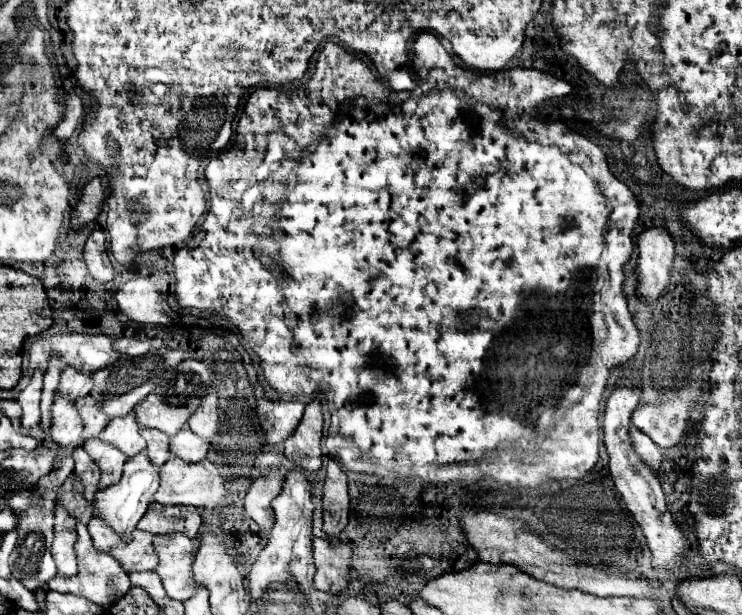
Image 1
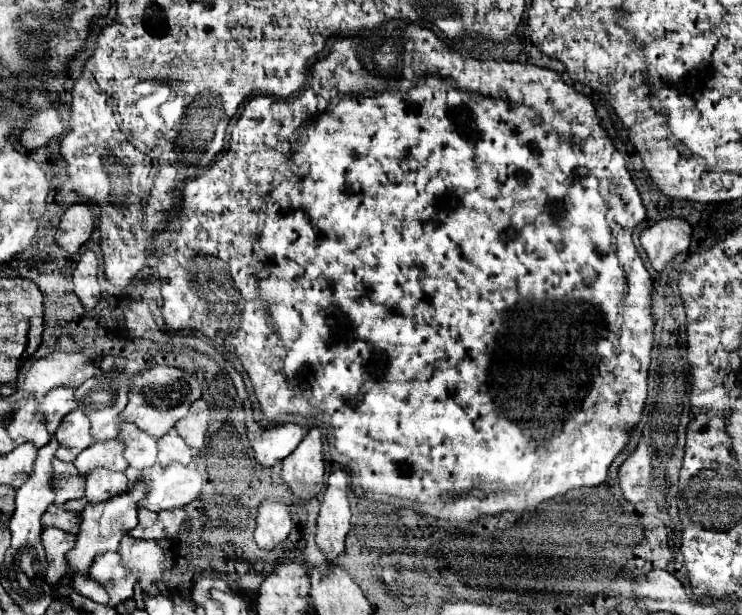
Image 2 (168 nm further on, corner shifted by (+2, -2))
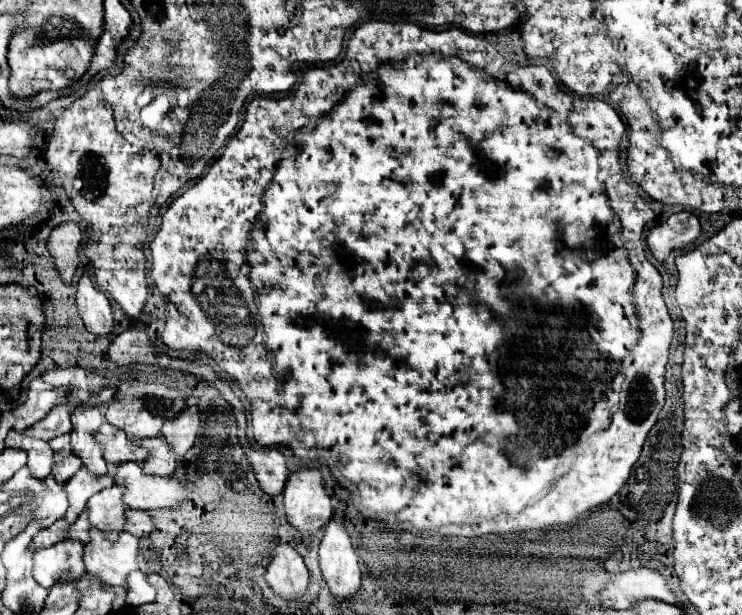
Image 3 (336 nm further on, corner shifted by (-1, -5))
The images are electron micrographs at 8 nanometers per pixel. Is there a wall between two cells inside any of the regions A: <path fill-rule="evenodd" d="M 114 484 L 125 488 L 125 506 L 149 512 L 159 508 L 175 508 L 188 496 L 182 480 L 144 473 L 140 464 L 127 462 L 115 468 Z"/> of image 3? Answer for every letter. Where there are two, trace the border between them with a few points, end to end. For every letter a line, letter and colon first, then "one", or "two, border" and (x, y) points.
A: one

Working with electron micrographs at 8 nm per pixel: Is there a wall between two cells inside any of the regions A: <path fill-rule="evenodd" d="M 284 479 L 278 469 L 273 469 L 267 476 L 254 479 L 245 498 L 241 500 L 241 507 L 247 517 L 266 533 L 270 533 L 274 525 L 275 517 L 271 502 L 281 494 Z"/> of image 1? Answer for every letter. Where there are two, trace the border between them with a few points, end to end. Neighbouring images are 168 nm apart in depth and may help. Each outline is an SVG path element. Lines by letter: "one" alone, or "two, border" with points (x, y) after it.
A: one

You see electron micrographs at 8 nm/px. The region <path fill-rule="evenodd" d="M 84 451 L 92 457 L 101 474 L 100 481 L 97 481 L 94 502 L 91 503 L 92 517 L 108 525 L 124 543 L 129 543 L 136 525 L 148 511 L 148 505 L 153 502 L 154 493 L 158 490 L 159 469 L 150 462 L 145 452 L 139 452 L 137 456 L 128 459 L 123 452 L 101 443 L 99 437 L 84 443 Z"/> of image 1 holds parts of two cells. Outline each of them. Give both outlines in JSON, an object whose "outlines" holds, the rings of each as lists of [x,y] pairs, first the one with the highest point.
{"outlines":[[[[99,437],[88,440],[84,443],[84,451],[92,457],[93,463],[96,463],[100,471],[100,481],[97,481],[97,489],[109,488],[119,482],[123,474],[123,466],[128,457],[123,452],[109,444],[101,443]]],[[[139,452],[137,456],[128,459],[123,466],[123,474],[119,482],[109,488],[97,489],[92,505],[92,517],[109,526],[117,536],[129,543],[136,525],[148,511],[148,505],[153,502],[154,493],[160,485],[160,476],[156,467],[145,452]]]]}

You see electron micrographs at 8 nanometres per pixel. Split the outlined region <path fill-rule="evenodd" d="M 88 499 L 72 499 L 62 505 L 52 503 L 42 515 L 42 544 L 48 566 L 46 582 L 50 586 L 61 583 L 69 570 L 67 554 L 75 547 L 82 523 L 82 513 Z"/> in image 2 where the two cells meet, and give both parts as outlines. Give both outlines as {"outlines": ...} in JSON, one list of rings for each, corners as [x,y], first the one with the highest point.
{"outlines":[[[[72,499],[64,502],[62,505],[52,503],[48,505],[48,509],[42,515],[42,525],[53,526],[78,535],[82,523],[82,513],[85,510],[88,499]]],[[[45,526],[41,538],[48,557],[46,582],[50,583],[50,586],[56,586],[61,583],[62,578],[69,570],[67,554],[75,547],[77,535],[53,526]]]]}

